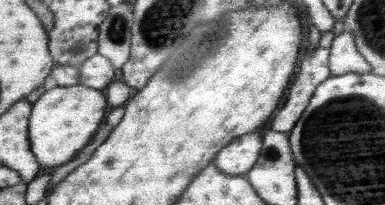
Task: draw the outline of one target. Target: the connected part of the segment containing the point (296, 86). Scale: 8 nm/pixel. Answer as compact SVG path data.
M331 31L321 33L319 45L312 55L305 55L293 84L290 84L289 94L286 96L282 109L273 115L269 129L277 132L291 132L301 114L309 106L311 97L317 87L323 84L332 74L329 70L330 45L335 33Z

